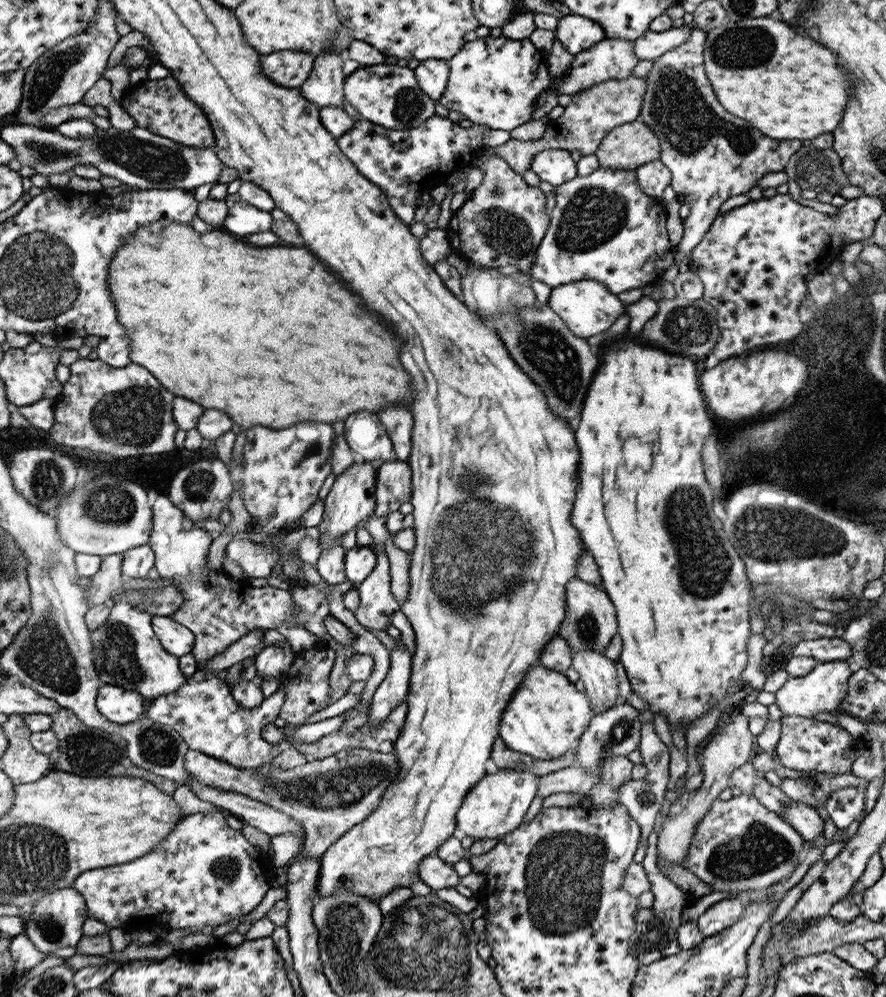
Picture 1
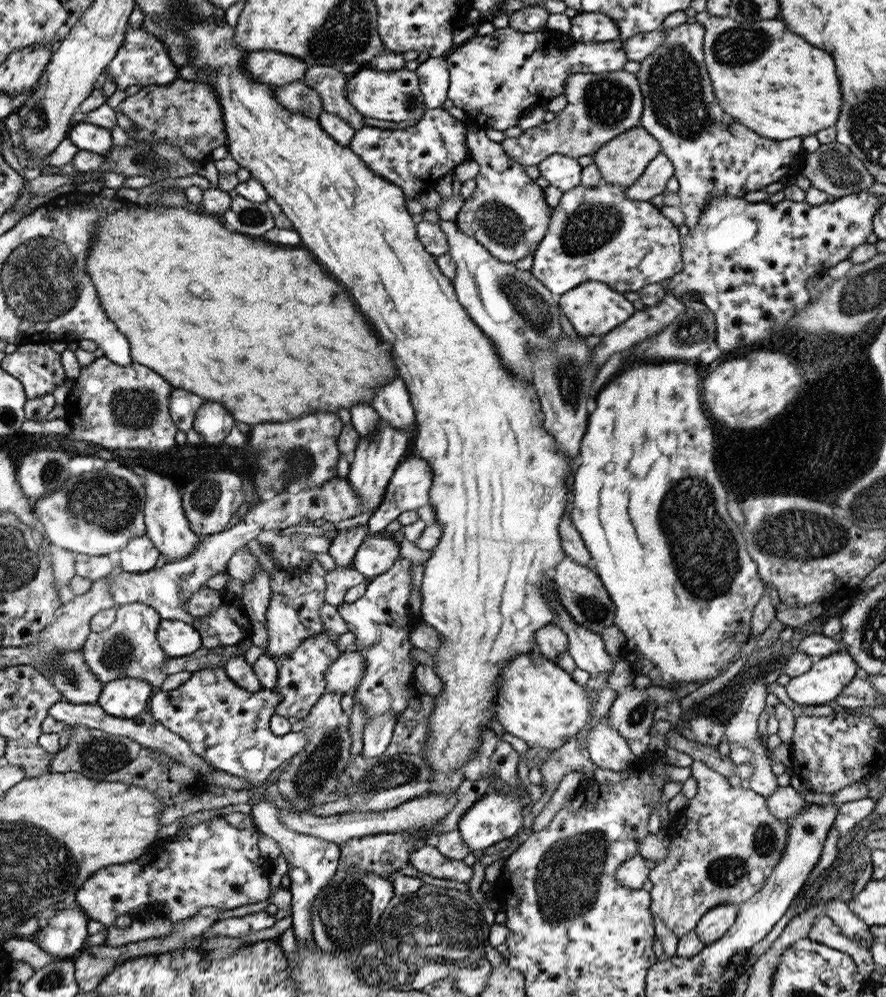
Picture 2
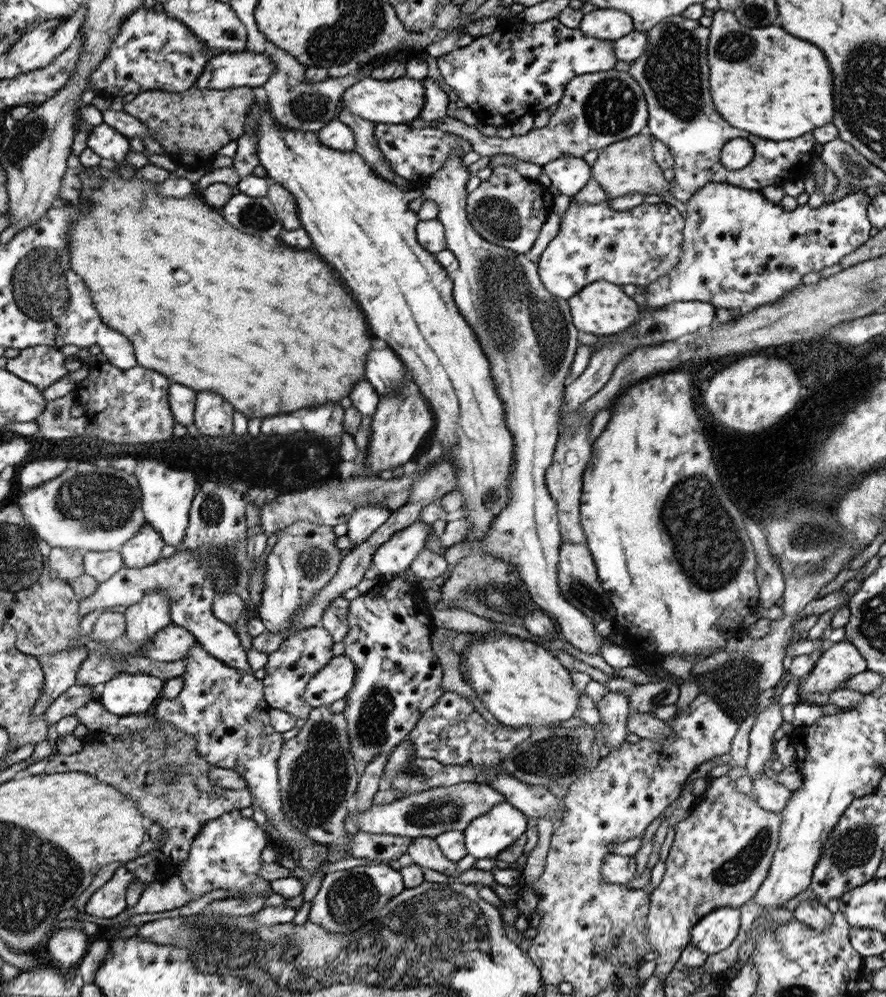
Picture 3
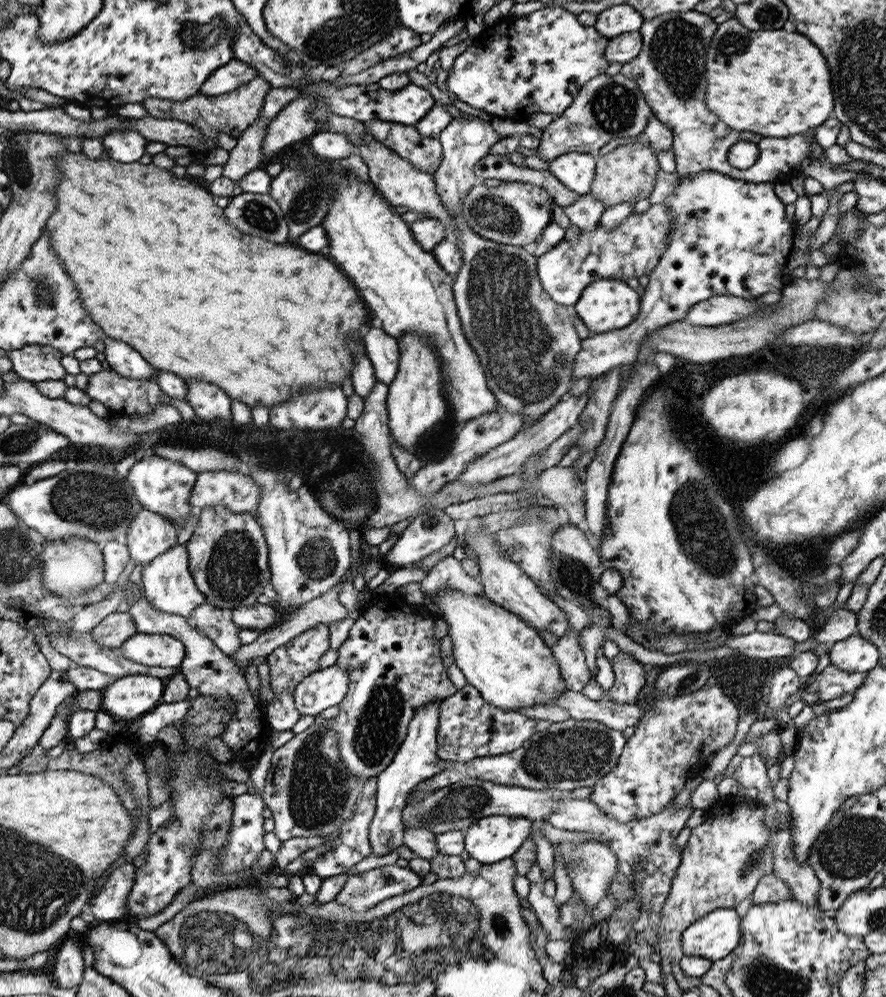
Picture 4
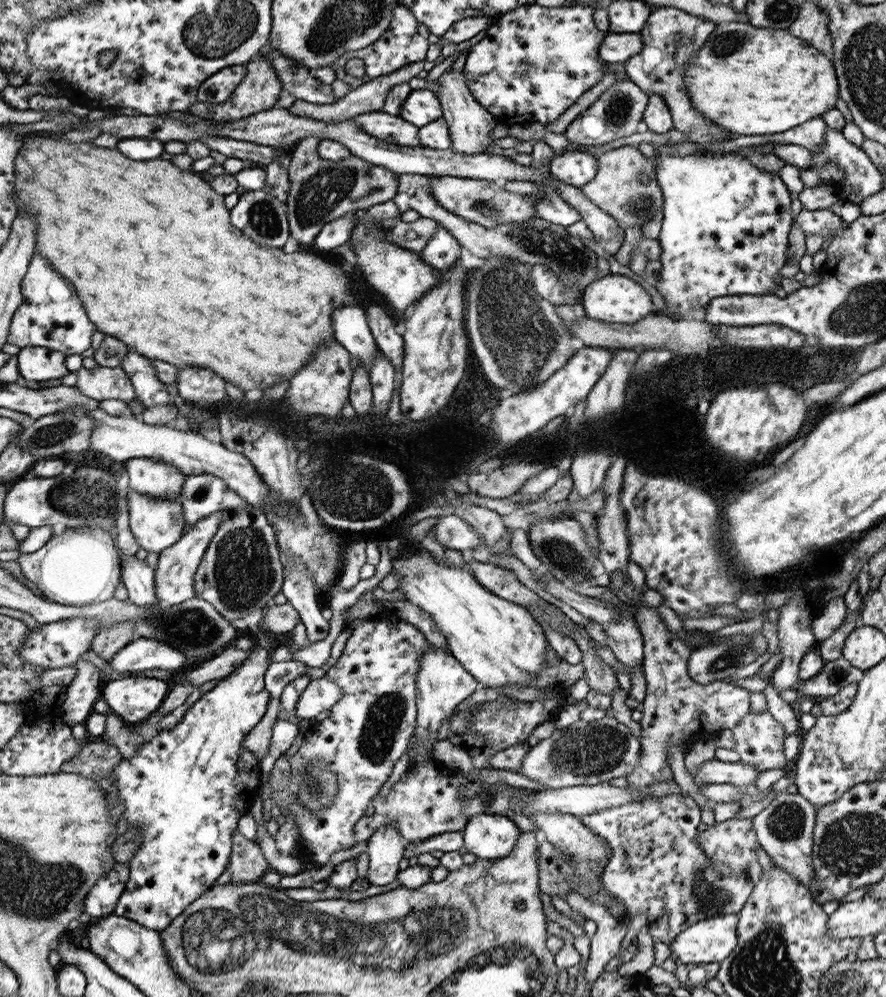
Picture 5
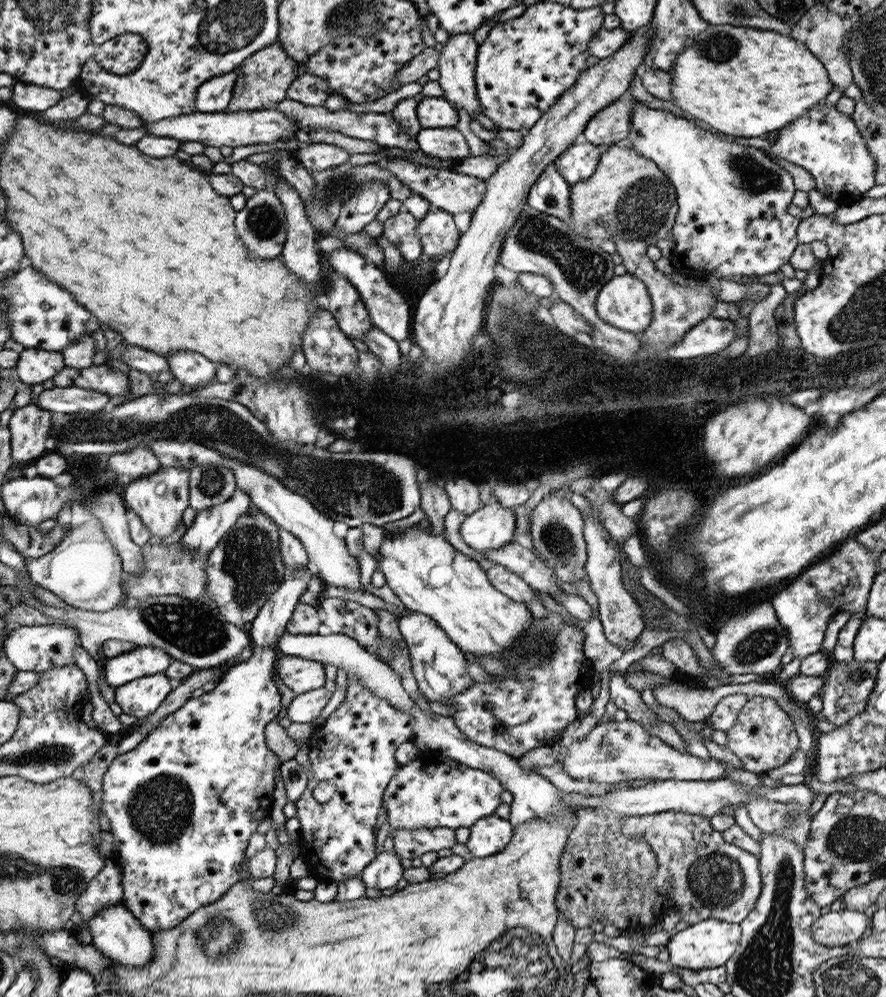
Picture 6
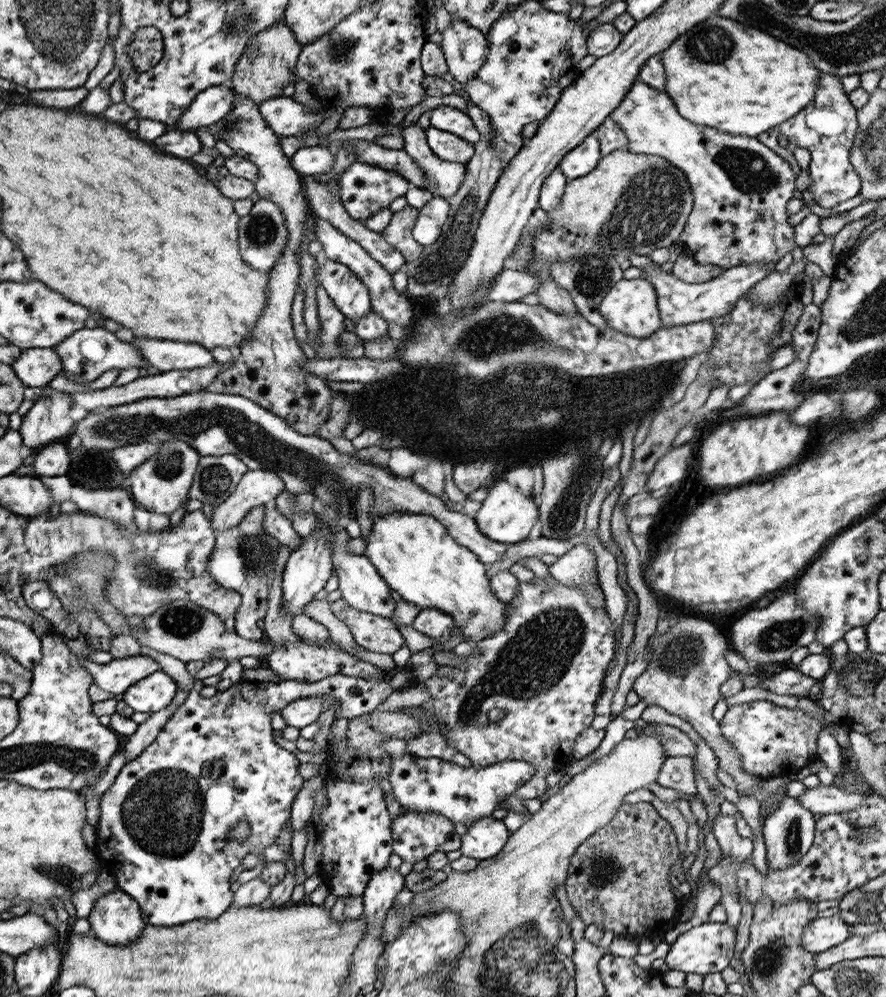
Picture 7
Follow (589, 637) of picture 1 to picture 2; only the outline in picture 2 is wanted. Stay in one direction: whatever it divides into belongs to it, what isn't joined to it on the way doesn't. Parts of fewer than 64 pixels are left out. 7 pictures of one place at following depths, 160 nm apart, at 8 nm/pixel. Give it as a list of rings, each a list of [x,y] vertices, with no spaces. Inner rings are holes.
[[[565,556],[560,566],[556,567],[553,579],[556,588],[558,588],[560,605],[572,615],[576,624],[601,635],[608,626],[615,623],[614,603],[611,596],[608,595],[602,580],[592,569],[588,569],[588,567],[576,563],[576,560]]]

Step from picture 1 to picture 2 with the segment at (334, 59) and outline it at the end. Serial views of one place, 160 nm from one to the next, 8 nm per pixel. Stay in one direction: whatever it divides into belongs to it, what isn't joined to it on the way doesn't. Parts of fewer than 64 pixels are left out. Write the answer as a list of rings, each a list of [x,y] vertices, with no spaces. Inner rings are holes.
[[[309,66],[305,73],[304,83],[318,91],[322,97],[324,110],[336,114],[348,122],[356,131],[366,128],[364,116],[352,106],[346,96],[347,82],[350,77],[334,66]]]

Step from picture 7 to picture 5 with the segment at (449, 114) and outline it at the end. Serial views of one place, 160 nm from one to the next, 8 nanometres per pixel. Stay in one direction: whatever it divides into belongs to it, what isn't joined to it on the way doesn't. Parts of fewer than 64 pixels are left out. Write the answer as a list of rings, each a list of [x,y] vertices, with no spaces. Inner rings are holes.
[[[412,90],[407,102],[401,106],[399,118],[422,128],[444,118],[443,105],[439,96],[430,90]]]

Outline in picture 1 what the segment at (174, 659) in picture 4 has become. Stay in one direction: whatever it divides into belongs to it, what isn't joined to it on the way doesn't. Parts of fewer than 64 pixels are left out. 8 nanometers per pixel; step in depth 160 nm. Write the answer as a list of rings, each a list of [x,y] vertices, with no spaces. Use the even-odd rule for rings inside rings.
[[[154,616],[152,626],[164,650],[178,658],[190,654],[195,646],[195,633],[169,617]]]

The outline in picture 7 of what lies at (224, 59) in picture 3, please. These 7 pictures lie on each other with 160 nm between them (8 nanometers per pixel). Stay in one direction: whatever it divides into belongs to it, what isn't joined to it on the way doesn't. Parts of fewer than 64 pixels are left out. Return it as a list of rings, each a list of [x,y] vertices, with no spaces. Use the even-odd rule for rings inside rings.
[[[226,86],[206,88],[191,103],[179,122],[172,127],[178,131],[196,132],[198,128],[208,127],[214,122],[224,120],[234,105],[234,96]]]

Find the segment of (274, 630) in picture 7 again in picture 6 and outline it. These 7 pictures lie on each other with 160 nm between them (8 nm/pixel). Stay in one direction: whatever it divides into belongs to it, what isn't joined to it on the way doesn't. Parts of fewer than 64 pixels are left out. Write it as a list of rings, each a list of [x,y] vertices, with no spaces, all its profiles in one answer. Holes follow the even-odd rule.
[[[281,655],[278,673],[282,682],[298,695],[324,687],[326,682],[326,671],[322,662],[299,656]]]

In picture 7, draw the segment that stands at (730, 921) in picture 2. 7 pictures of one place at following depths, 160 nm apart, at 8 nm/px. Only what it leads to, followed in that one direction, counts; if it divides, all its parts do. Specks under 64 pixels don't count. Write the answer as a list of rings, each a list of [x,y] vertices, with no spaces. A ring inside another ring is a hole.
[[[708,921],[680,934],[676,941],[670,945],[665,962],[669,970],[686,974],[694,972],[694,974],[705,976],[710,973],[719,973],[729,966],[728,964],[734,956],[734,946],[736,946],[736,931],[733,926],[730,926],[727,922]]]

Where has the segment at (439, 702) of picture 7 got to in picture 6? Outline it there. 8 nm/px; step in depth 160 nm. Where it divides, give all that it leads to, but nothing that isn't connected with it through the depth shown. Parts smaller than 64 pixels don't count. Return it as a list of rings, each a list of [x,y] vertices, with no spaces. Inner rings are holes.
[[[552,611],[546,612],[544,618],[534,617],[532,626],[525,630],[523,636],[498,655],[508,672],[501,676],[490,674],[490,683],[476,683],[472,680],[470,688],[444,702],[456,708],[452,718],[469,741],[495,748],[517,760],[532,749],[558,744],[566,726],[578,717],[574,704],[576,695],[580,690],[590,688],[592,682],[592,665],[585,658],[585,633],[573,626],[573,620],[577,618],[570,617],[565,618]]]

